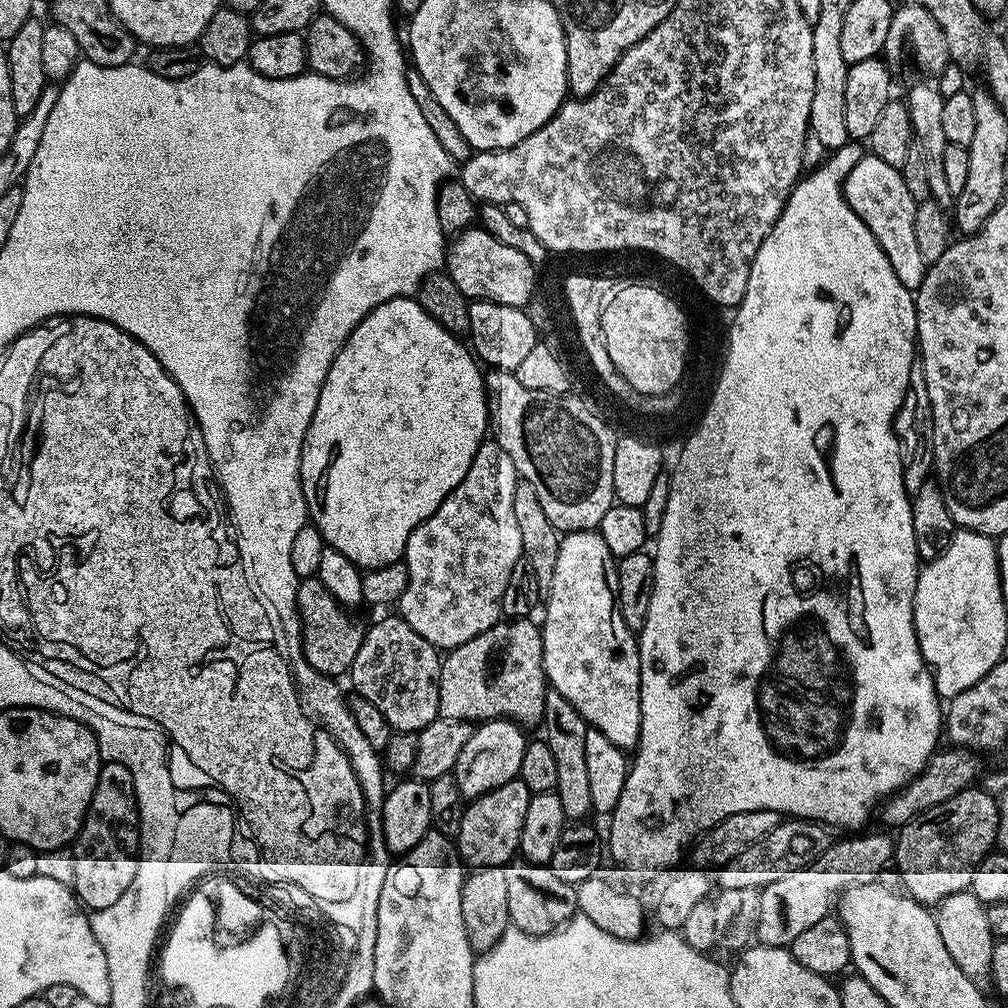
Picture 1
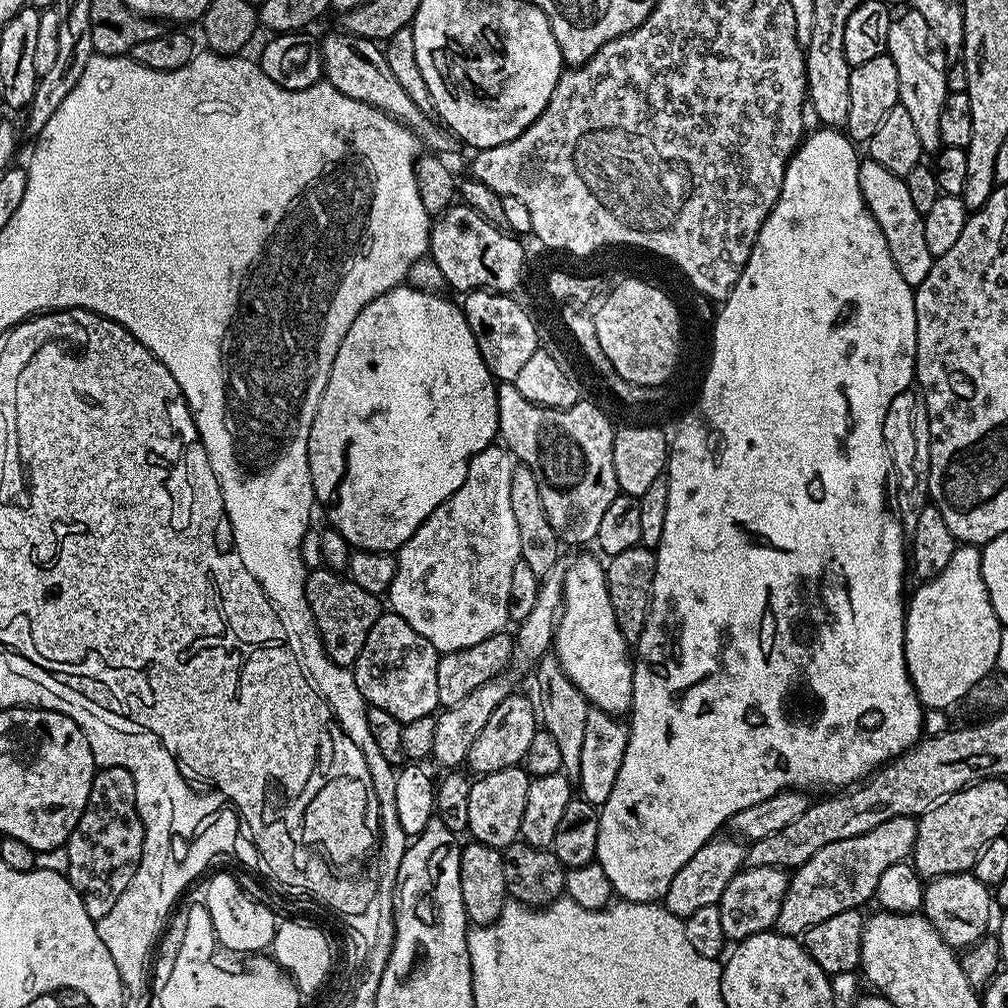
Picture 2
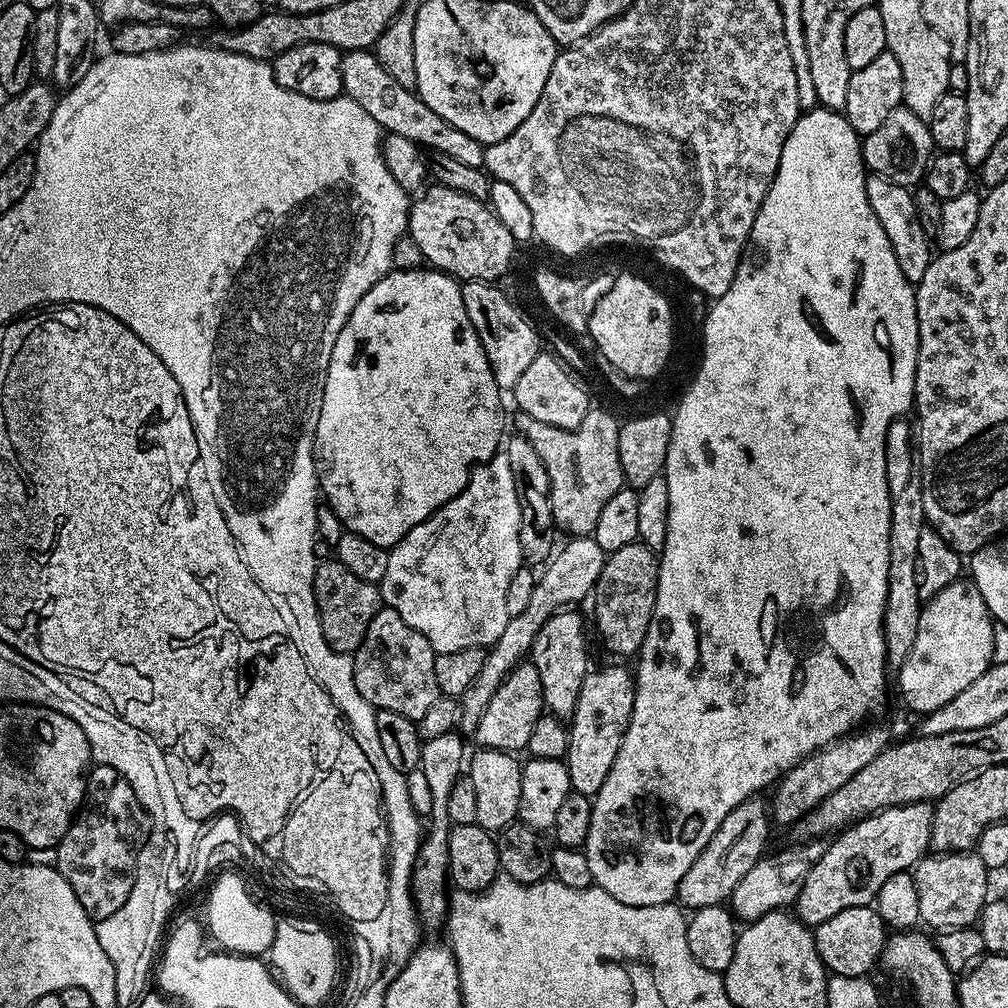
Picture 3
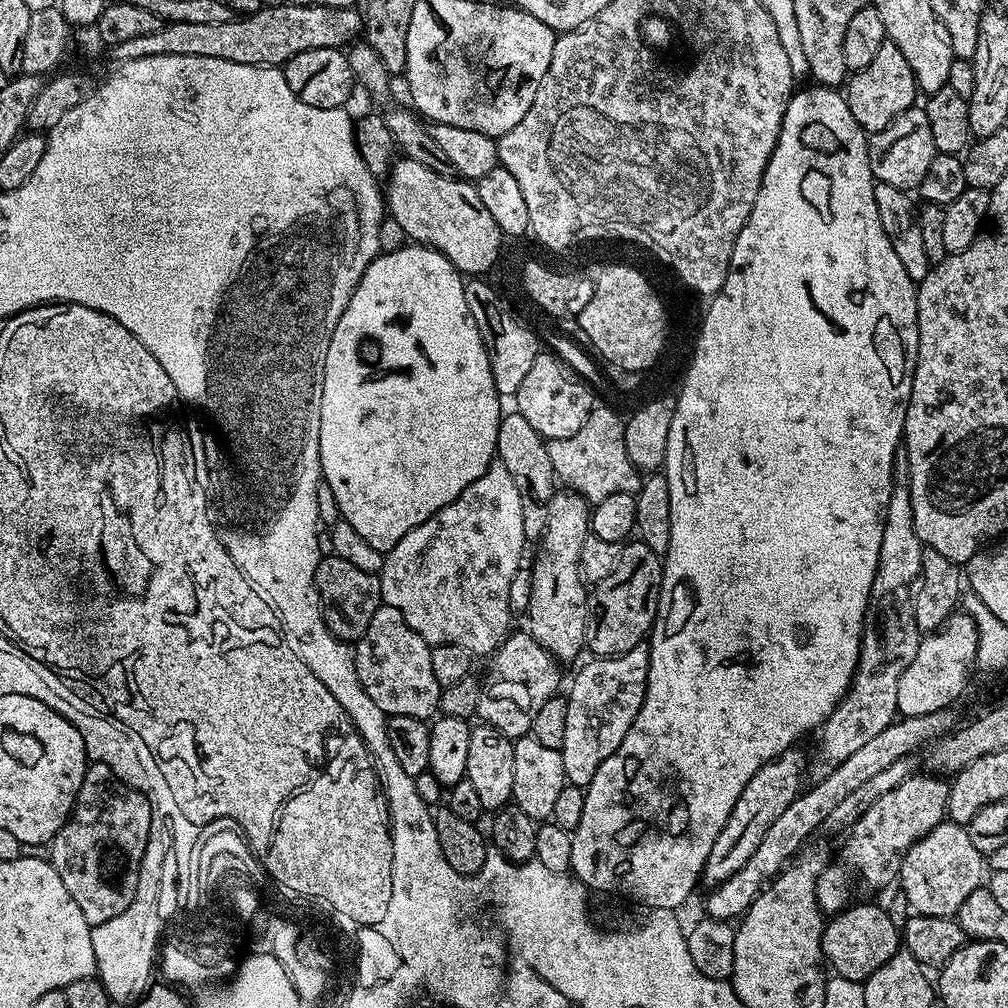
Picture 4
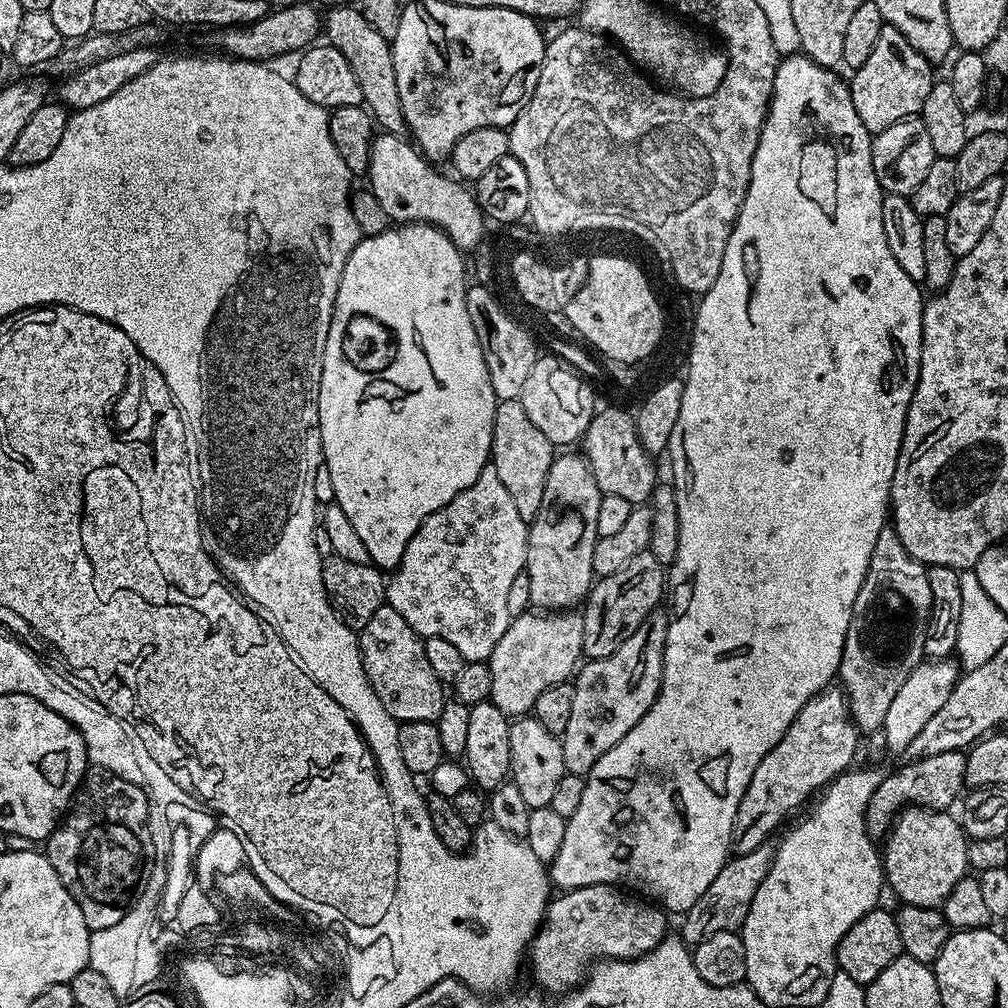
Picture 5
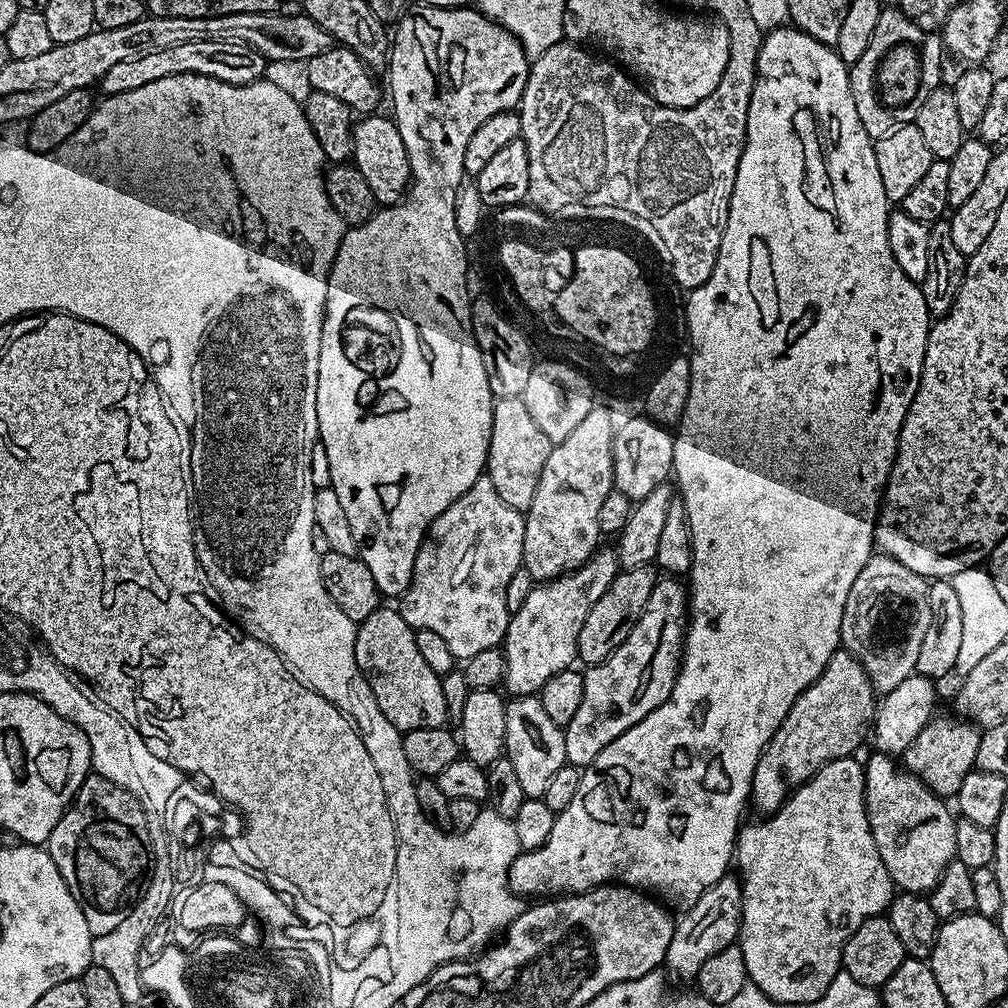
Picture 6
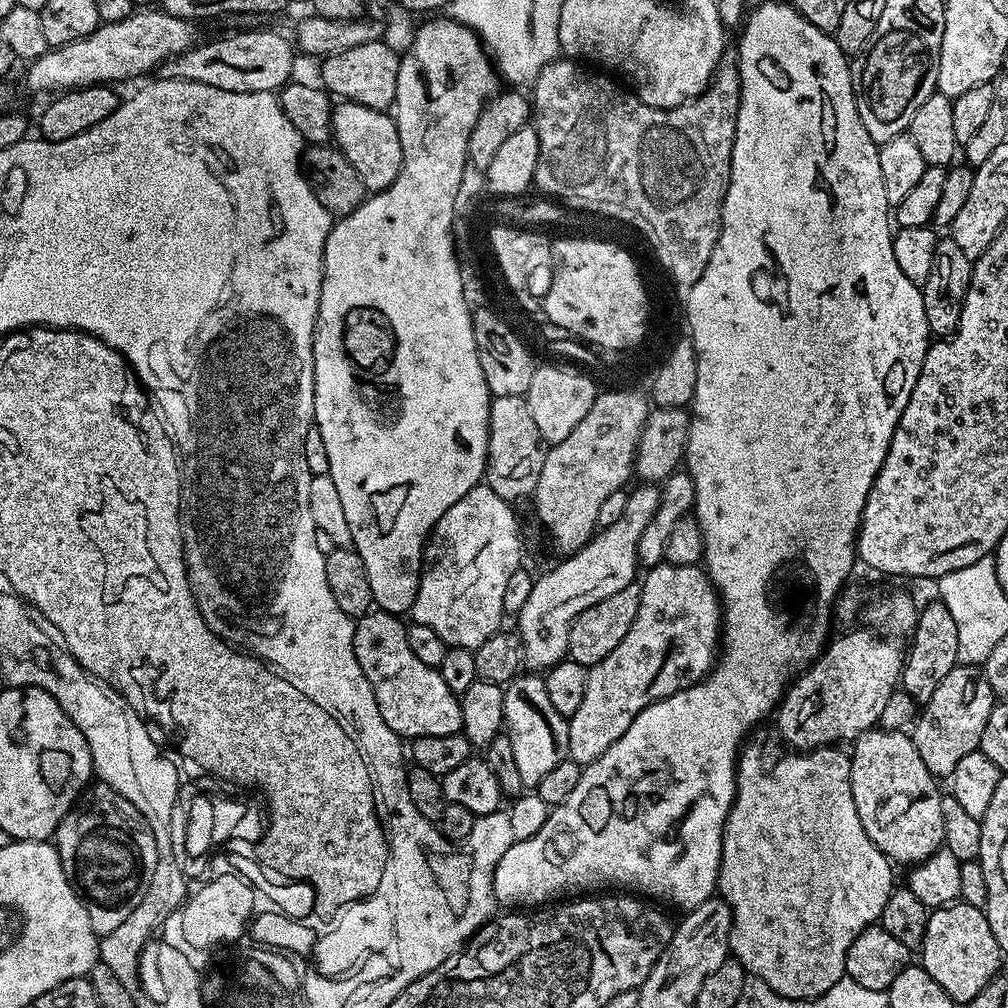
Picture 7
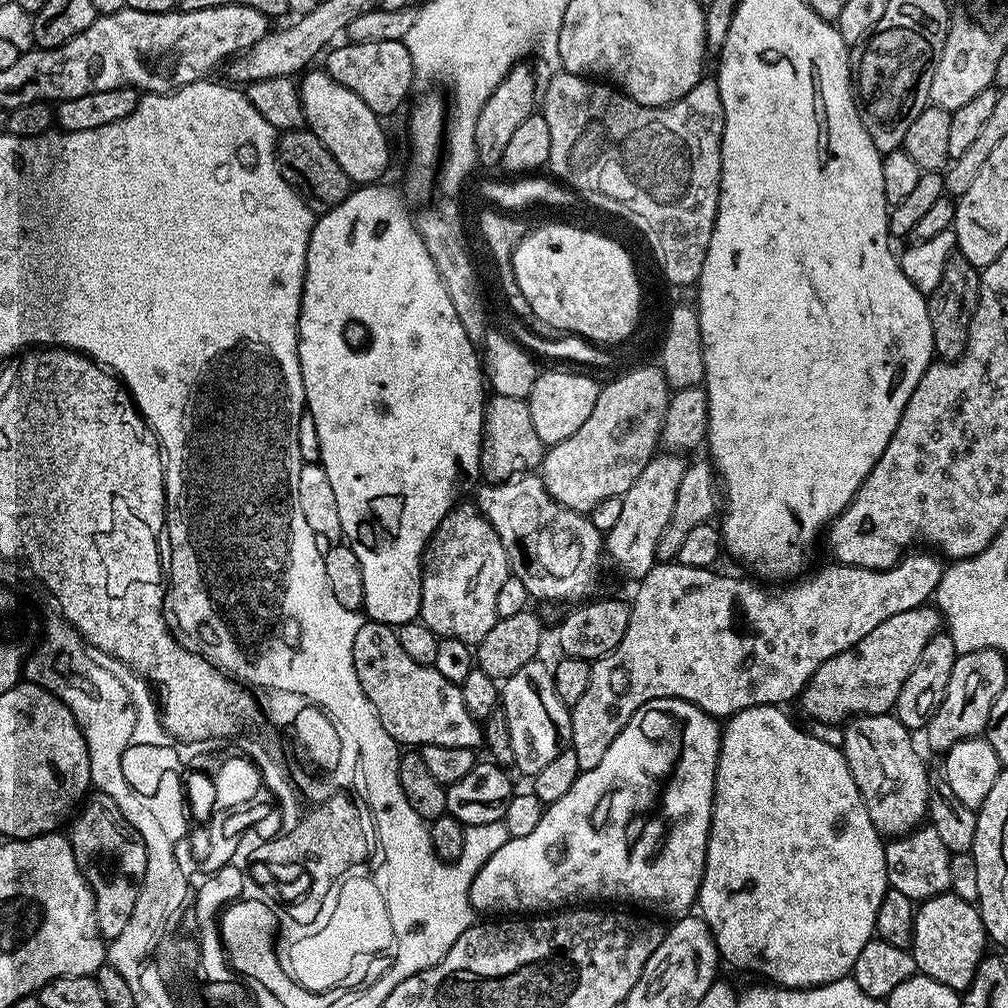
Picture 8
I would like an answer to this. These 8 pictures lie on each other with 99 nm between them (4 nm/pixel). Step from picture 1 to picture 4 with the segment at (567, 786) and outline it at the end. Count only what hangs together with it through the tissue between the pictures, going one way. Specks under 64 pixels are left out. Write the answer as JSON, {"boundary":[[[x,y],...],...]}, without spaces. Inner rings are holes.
{"boundary":[[[571,490],[552,493],[548,507],[546,530],[540,535],[536,561],[530,564],[532,585],[530,606],[526,613],[526,630],[558,662],[572,660],[586,648],[588,625],[588,593],[583,572],[580,571],[582,542],[590,534],[590,504]]]}

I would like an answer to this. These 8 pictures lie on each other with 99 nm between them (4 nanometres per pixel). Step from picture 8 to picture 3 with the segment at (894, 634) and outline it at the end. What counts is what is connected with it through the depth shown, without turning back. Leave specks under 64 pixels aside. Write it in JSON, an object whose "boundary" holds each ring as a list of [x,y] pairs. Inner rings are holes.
{"boundary":[[[753,798],[734,806],[734,810],[730,810],[730,814],[722,818],[722,826],[718,826],[714,838],[706,842],[702,854],[698,854],[690,870],[682,874],[682,882],[678,882],[676,900],[688,910],[728,902],[738,882],[765,855],[768,824],[770,825],[770,808],[765,801],[763,804],[760,798]]]}

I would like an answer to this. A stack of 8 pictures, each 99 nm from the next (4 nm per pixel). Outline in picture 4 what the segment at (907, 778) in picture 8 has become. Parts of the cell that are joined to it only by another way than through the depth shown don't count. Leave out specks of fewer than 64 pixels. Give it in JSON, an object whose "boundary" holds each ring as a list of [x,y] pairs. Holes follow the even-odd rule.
{"boundary":[[[945,822],[934,826],[918,842],[906,850],[898,877],[898,885],[904,891],[904,900],[918,916],[950,916],[982,887],[986,880],[986,856],[970,842],[967,827]]]}

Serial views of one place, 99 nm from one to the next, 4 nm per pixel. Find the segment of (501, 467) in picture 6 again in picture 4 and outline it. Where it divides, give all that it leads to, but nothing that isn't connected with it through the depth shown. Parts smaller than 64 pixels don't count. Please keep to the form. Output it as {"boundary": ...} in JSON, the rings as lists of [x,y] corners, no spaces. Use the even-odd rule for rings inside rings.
{"boundary":[[[515,410],[510,414],[501,415],[498,426],[498,442],[496,454],[499,463],[510,470],[510,478],[514,478],[514,486],[518,486],[518,498],[522,498],[522,530],[524,539],[528,542],[539,541],[540,535],[546,530],[548,507],[552,501],[552,493],[557,491],[556,472],[550,462],[548,441],[522,418],[522,414]]]}

